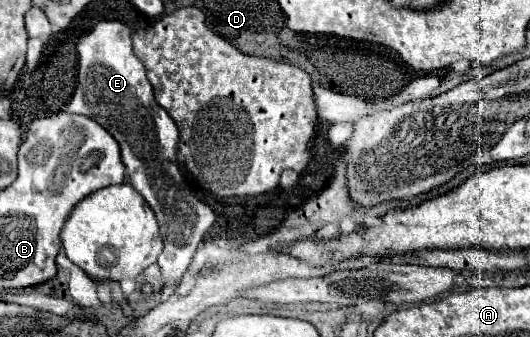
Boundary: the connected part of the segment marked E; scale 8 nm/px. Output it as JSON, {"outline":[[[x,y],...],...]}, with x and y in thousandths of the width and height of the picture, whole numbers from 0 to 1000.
{"outline":[[[179,71],[168,101],[149,113],[145,160],[149,309],[142,309],[142,332],[187,362],[225,421],[243,540],[281,599],[304,677],[308,748],[296,783],[308,801],[308,831],[311,843],[323,825],[338,837],[345,807],[357,795],[379,706],[409,647],[402,617],[383,605],[364,576],[353,546],[353,522],[334,481],[338,380],[330,374],[330,356],[292,303],[289,255],[274,226],[274,202],[258,166],[251,166],[247,89],[236,71]]]}

